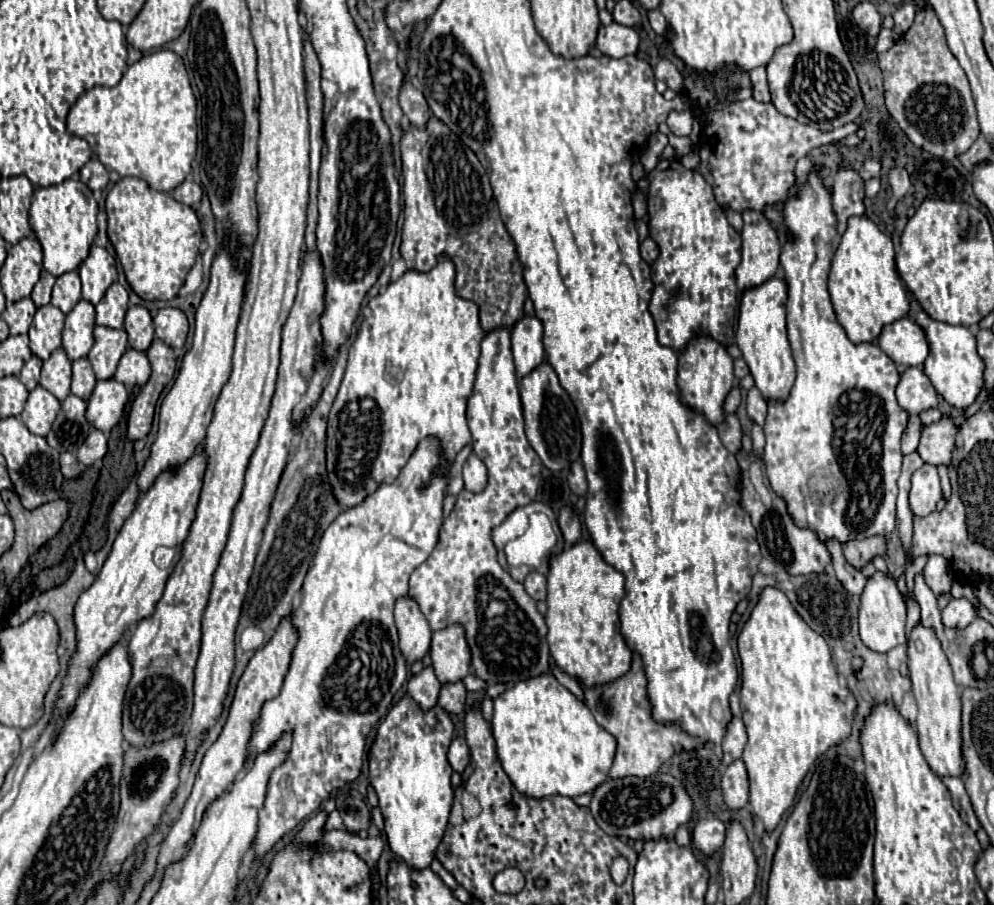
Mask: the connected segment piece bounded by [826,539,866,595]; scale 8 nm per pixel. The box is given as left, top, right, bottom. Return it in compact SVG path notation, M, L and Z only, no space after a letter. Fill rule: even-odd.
M828 539L826 549L830 551L832 567L834 567L838 581L846 587L846 591L850 595L860 595L866 585L866 577L856 567L850 567L850 563L846 563L846 559L842 555L842 545L836 539Z

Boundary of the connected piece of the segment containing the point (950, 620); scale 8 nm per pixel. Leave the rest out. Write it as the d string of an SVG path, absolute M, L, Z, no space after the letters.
M964 597L952 599L942 611L942 621L946 627L960 627L962 629L962 627L970 625L974 619L976 619L974 605Z

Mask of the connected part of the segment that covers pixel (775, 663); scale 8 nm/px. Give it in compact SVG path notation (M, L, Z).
M776 587L762 589L750 619L738 635L738 655L742 663L740 709L748 731L742 761L746 763L750 777L750 803L752 811L762 819L766 831L772 831L782 813L792 807L796 791L814 761L824 755L830 745L836 745L850 735L856 701L854 695L838 683L838 673L826 639L808 627L790 599Z

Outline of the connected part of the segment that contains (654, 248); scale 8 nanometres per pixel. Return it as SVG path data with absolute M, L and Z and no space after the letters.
M644 239L642 241L642 245L640 245L640 253L642 253L642 259L648 263L648 265L652 265L654 261L656 261L656 257L658 257L658 245L654 243L654 239Z

